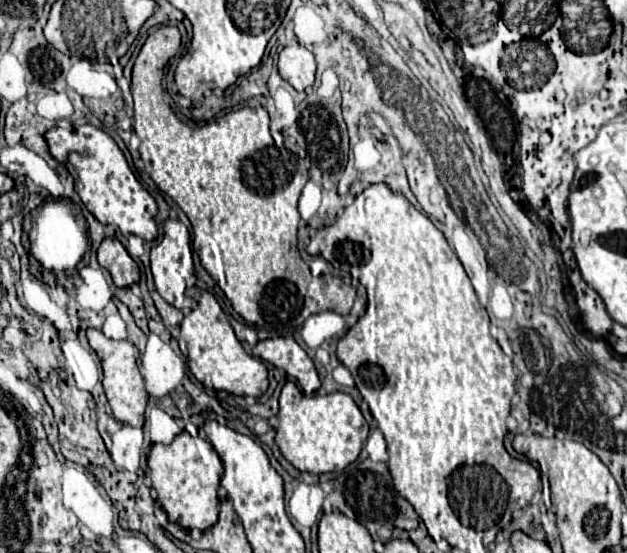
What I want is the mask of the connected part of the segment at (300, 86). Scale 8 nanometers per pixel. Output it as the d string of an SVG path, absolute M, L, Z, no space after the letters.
M288 44L280 52L278 70L286 82L290 82L298 92L304 92L308 86L314 84L316 74L314 54L300 44Z

